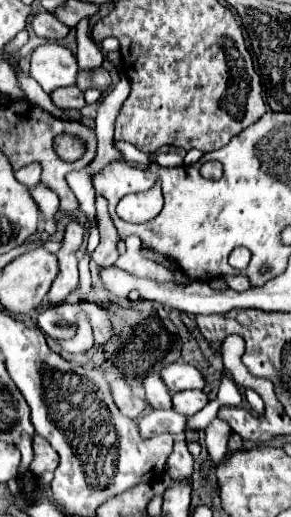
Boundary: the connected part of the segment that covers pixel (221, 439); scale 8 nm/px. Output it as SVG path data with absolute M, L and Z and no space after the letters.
M214 417L214 421L206 427L204 433L206 433L206 449L208 449L208 455L210 455L210 461L204 467L204 471L210 473L210 467L218 465L220 459L224 457L226 445L228 445L228 437L230 437L232 431L230 431L228 423L222 417Z

